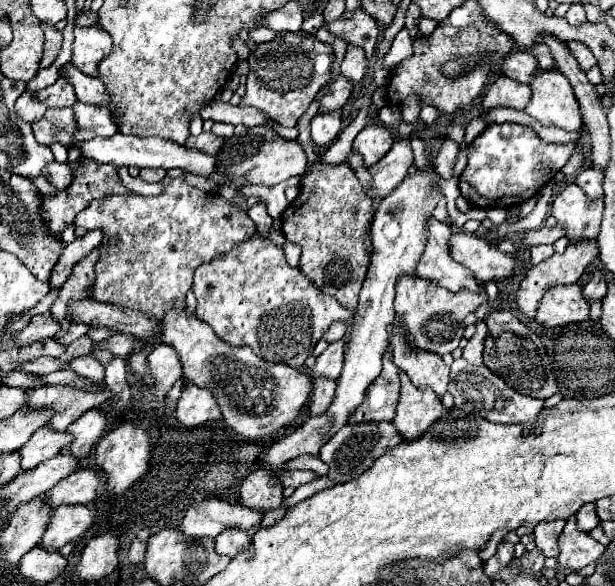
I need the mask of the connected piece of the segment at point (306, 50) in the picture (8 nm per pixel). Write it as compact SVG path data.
M303 30L285 32L281 38L271 42L257 44L257 48L249 54L249 74L247 74L247 90L241 98L241 106L257 106L269 114L277 124L291 128L303 116L307 106L317 96L319 88L331 78L333 50L329 44L319 42L313 34Z

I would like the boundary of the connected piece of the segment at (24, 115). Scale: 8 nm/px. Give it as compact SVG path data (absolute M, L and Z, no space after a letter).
M25 90L25 92L17 98L17 102L15 102L15 112L17 112L17 116L19 116L21 120L29 122L29 124L41 120L41 118L45 116L45 110L47 110L45 102L41 102L31 90Z

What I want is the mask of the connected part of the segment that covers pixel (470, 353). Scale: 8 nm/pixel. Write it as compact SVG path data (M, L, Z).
M477 322L475 324L475 334L469 338L465 350L463 350L463 358L469 362L469 364L481 364L481 356L483 356L483 340L485 340L485 334L487 334L487 326L483 322Z

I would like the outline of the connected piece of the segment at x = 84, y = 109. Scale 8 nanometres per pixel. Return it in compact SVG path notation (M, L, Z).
M77 100L73 104L73 112L77 118L77 126L79 126L77 140L89 140L95 136L107 136L109 138L109 136L119 132L115 120L111 118L109 110L105 110L105 108L91 106L91 104Z

